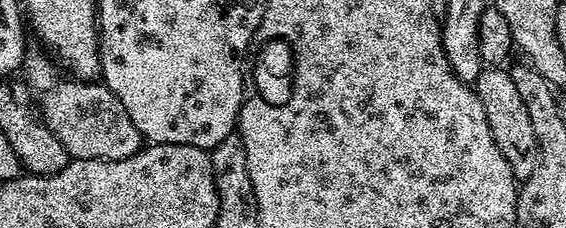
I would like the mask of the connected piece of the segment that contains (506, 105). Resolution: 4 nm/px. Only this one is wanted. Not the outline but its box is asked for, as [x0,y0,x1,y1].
[474,67,540,181]

